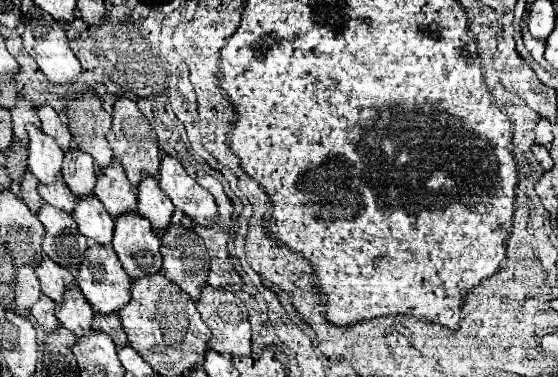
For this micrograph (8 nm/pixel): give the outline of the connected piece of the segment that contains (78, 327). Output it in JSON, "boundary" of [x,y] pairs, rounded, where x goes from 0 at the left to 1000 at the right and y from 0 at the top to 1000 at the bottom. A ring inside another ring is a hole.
{"boundary":[[[133,753],[129,764],[118,769],[115,780],[115,806],[100,817],[100,844],[108,859],[133,881],[140,897],[165,886],[165,849],[168,849],[168,822],[147,785],[143,764]]]}

